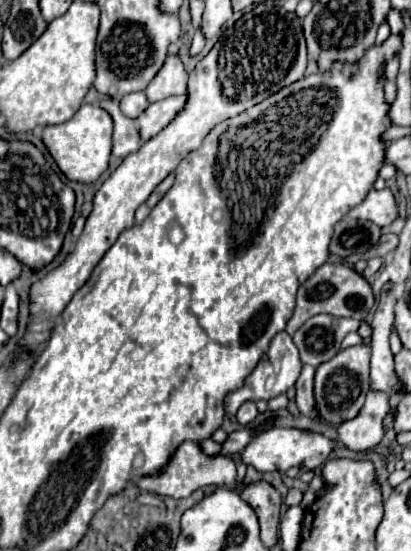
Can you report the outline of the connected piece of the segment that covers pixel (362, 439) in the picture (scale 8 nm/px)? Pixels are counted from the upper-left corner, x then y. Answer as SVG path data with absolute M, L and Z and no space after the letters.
M368 392L364 406L356 418L348 422L340 422L340 426L332 426L338 432L340 442L352 452L368 452L380 444L384 438L382 418L391 412L388 398L380 392Z

